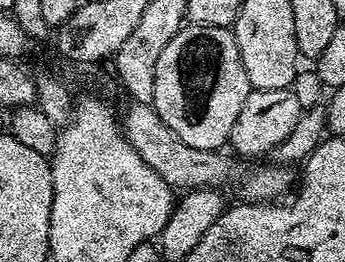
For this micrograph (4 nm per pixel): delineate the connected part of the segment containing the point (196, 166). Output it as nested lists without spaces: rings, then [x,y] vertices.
[[[131,102],[128,105],[128,108],[121,112],[123,136],[131,143],[133,150],[141,154],[143,161],[153,170],[157,170],[157,174],[161,174],[163,181],[172,190],[232,188],[235,191],[236,201],[265,204],[272,198],[286,197],[296,183],[296,173],[294,176],[290,167],[278,162],[267,165],[263,165],[263,162],[240,162],[234,155],[222,156],[224,153],[219,150],[213,152],[197,150],[197,146],[189,146],[181,142],[181,138],[177,138],[177,134],[173,134],[173,130],[169,130],[169,126],[161,122],[161,118],[151,104]]]

